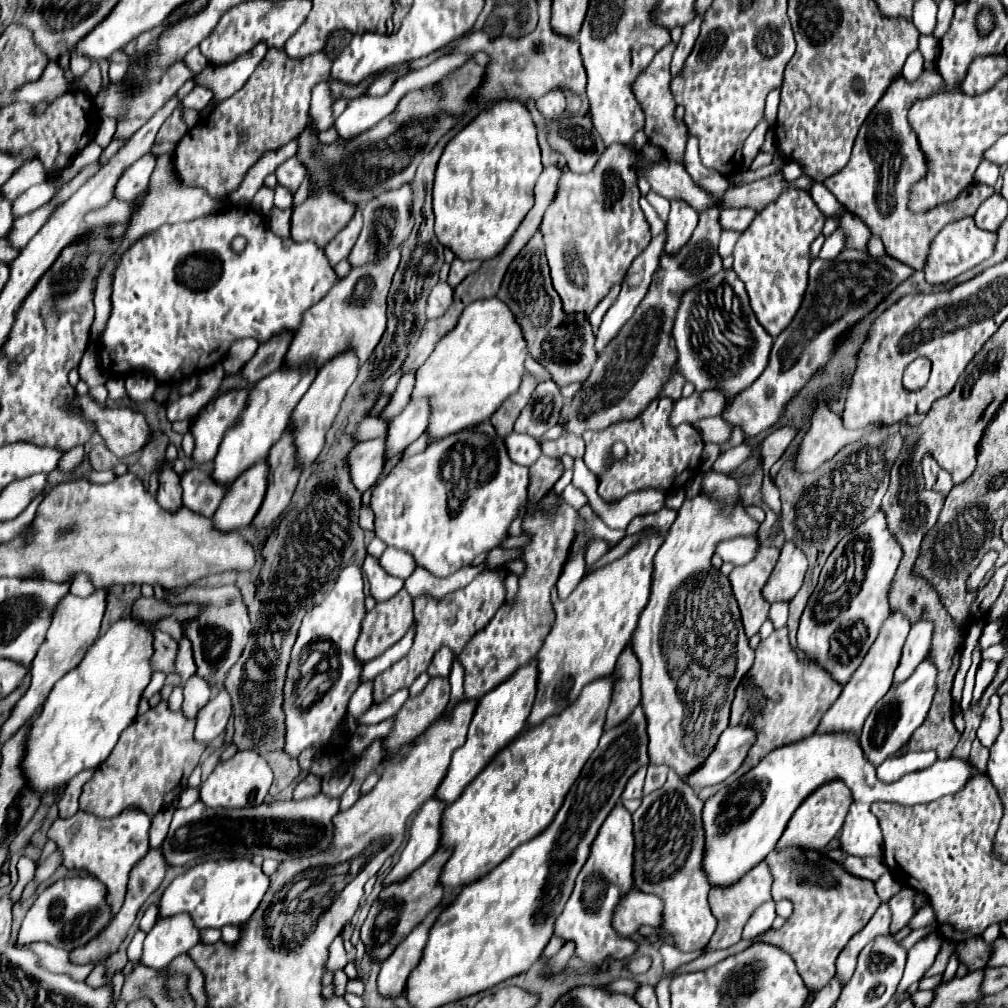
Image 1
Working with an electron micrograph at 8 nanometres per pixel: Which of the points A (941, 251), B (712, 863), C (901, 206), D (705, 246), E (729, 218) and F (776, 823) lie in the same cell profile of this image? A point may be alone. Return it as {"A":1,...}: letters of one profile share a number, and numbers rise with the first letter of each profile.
{"A":1,"B":2,"C":3,"D":4,"E":5,"F":2}

